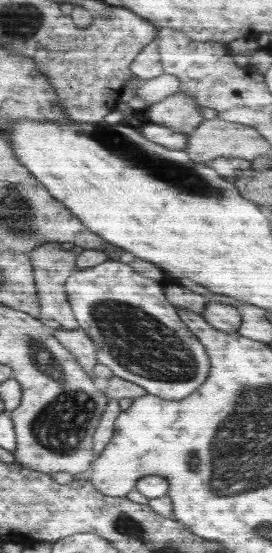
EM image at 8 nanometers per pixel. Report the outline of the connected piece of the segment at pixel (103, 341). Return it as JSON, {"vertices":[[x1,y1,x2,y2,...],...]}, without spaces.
{"vertices":[[104,262,84,270,75,270,65,285,66,295,79,327,96,346,96,359,114,376,133,382,148,394,166,400,180,400,194,393,210,371,209,359,202,343,182,322,177,309,167,302,162,283,146,278,122,262]]}

